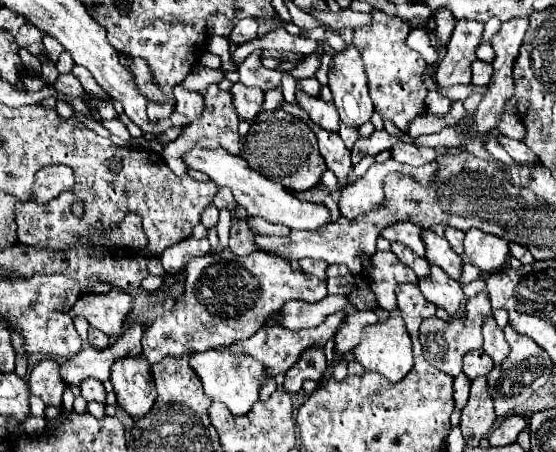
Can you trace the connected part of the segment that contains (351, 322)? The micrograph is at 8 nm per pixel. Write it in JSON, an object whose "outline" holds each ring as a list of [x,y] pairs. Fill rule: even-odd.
{"outline":[[[364,310],[364,312],[354,312],[354,316],[348,316],[344,320],[344,324],[340,326],[334,342],[336,342],[336,352],[338,354],[348,354],[354,346],[358,346],[360,342],[360,334],[362,334],[362,328],[366,324],[374,324],[378,322],[378,316],[376,312],[372,310]]]}

